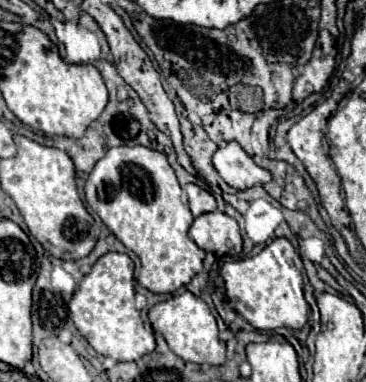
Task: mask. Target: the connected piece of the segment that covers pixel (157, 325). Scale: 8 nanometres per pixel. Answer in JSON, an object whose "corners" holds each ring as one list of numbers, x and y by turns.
{"corners":[[184,291,180,295,156,303,148,311,148,317,154,332,162,335,168,347,184,361,208,363,208,365,226,363,226,343,220,340,218,325,212,311,202,299,194,297,190,291]]}

